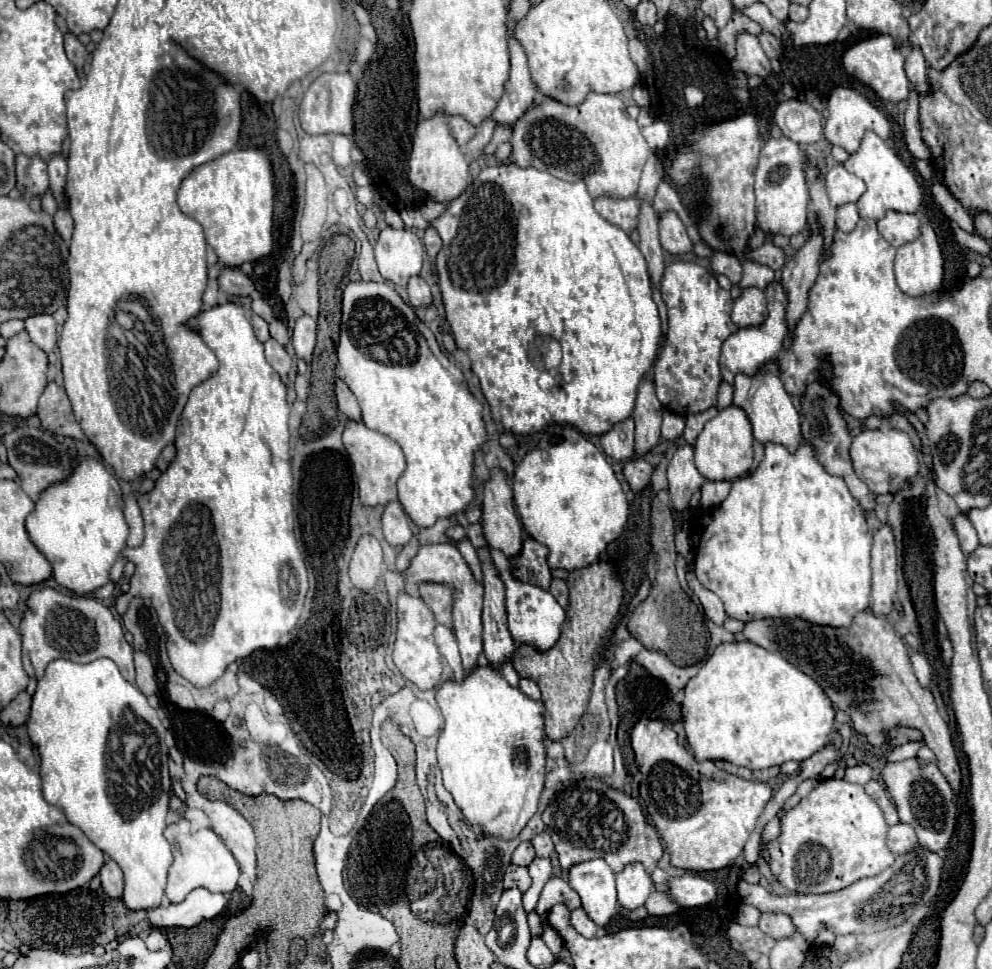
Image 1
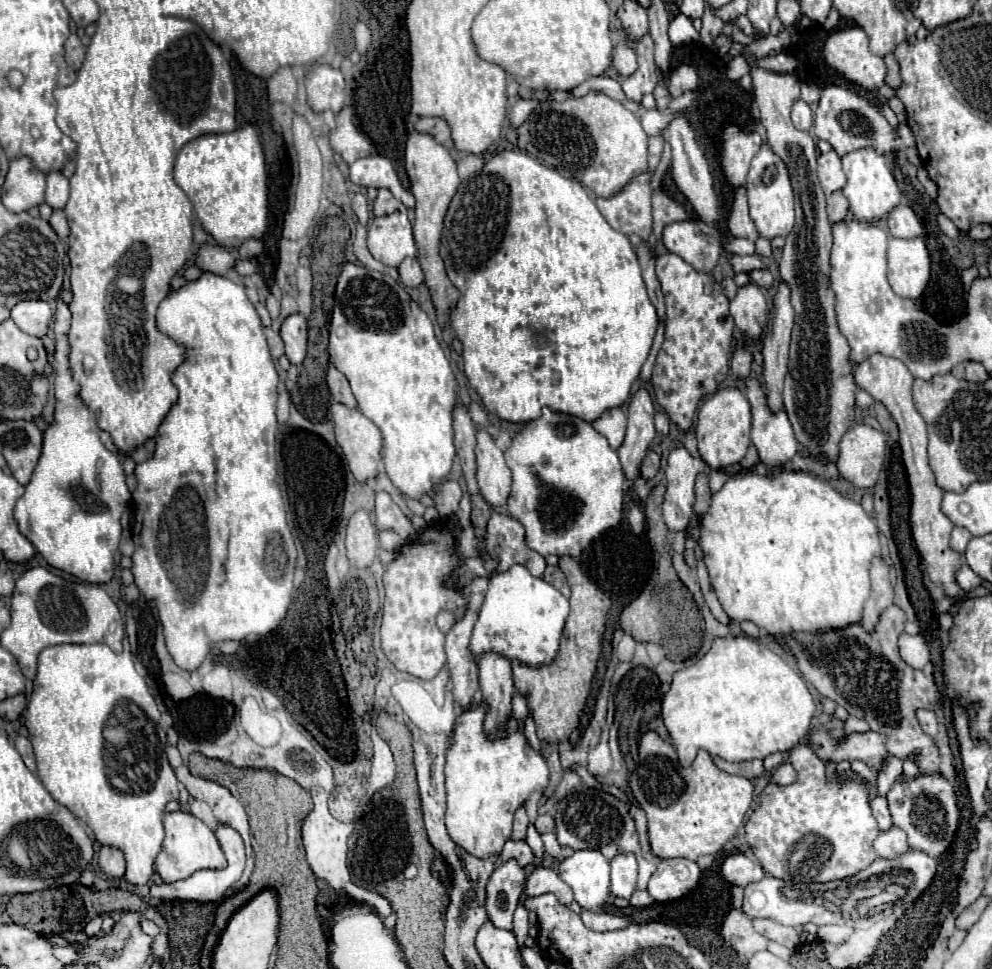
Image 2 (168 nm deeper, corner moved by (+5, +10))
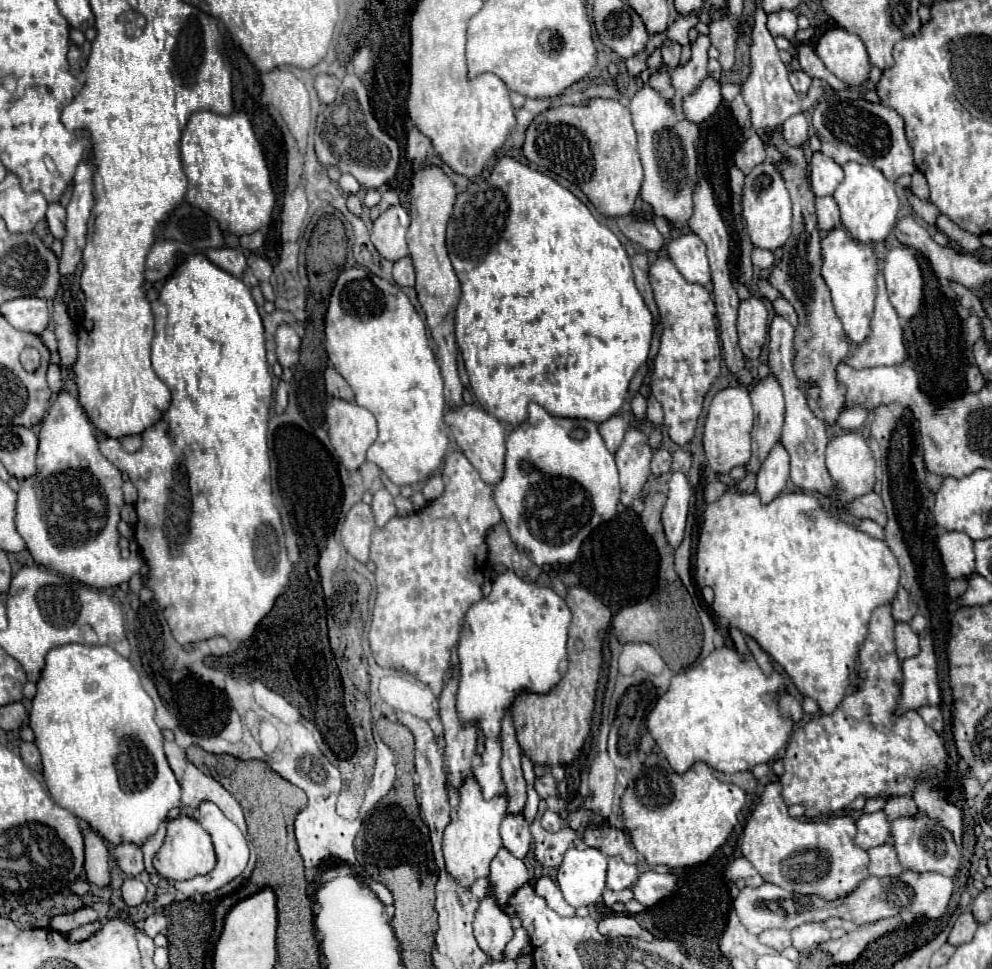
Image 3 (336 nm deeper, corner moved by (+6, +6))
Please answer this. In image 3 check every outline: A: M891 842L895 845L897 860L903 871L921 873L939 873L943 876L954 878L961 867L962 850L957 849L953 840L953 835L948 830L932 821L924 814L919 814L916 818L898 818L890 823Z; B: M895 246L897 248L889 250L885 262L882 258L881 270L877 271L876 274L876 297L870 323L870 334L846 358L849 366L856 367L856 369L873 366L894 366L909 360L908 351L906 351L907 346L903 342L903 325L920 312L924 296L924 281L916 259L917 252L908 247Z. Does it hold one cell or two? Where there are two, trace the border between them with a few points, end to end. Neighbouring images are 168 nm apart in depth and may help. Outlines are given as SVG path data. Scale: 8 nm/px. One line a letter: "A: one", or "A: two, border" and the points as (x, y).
A: one
B: two, border (881, 270), (886, 285), (885, 290), (888, 302), (898, 317), (904, 322)

